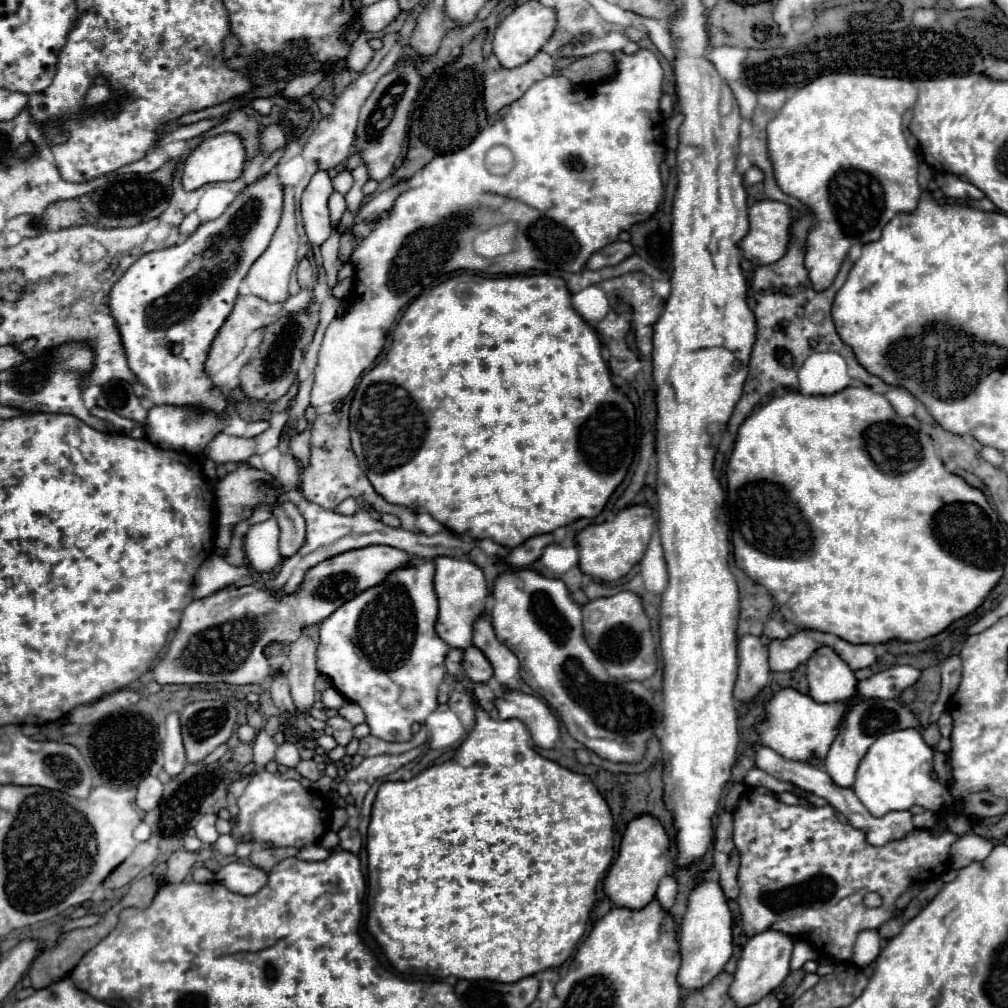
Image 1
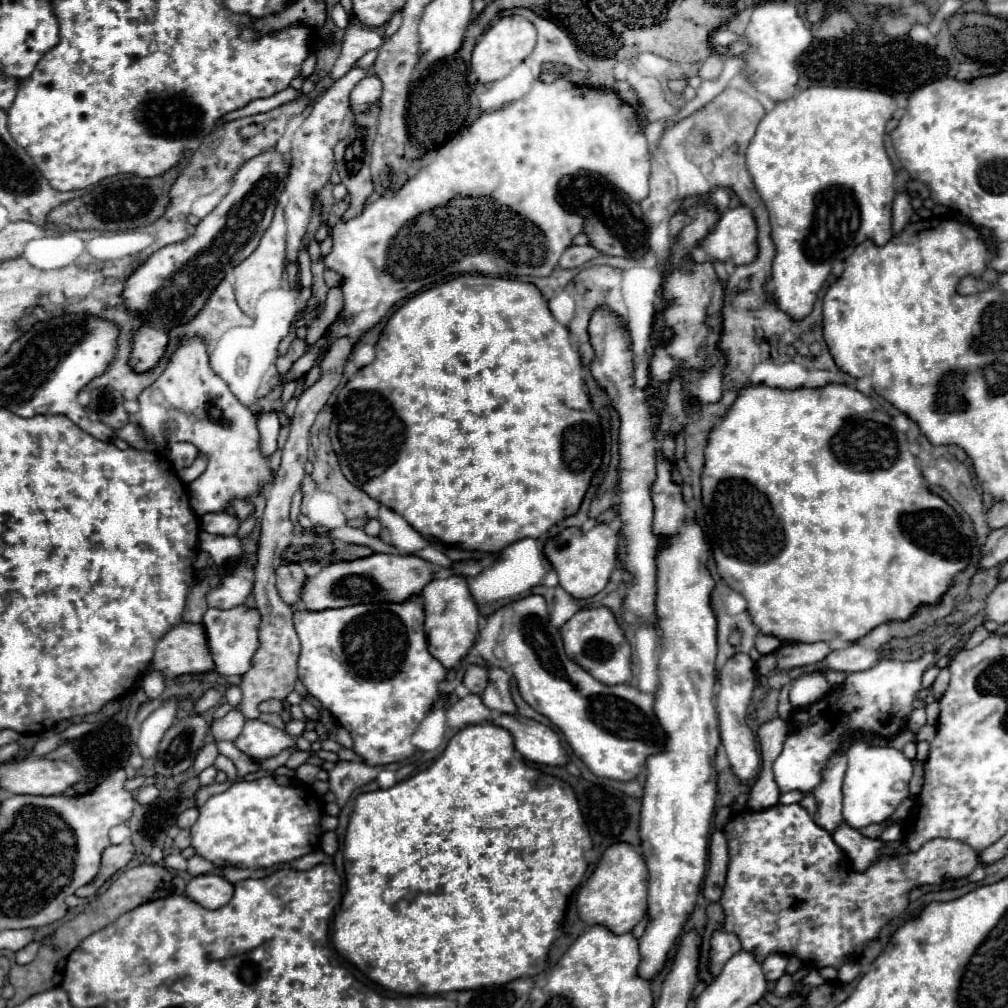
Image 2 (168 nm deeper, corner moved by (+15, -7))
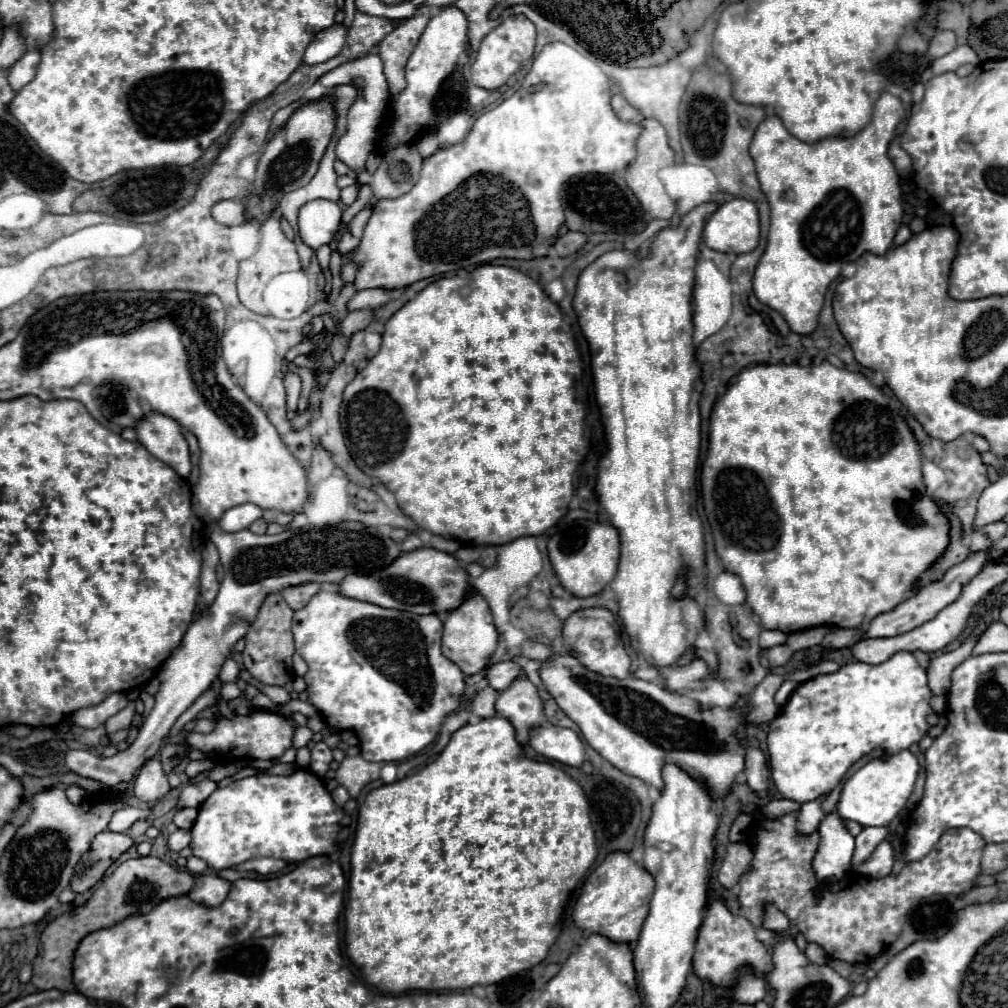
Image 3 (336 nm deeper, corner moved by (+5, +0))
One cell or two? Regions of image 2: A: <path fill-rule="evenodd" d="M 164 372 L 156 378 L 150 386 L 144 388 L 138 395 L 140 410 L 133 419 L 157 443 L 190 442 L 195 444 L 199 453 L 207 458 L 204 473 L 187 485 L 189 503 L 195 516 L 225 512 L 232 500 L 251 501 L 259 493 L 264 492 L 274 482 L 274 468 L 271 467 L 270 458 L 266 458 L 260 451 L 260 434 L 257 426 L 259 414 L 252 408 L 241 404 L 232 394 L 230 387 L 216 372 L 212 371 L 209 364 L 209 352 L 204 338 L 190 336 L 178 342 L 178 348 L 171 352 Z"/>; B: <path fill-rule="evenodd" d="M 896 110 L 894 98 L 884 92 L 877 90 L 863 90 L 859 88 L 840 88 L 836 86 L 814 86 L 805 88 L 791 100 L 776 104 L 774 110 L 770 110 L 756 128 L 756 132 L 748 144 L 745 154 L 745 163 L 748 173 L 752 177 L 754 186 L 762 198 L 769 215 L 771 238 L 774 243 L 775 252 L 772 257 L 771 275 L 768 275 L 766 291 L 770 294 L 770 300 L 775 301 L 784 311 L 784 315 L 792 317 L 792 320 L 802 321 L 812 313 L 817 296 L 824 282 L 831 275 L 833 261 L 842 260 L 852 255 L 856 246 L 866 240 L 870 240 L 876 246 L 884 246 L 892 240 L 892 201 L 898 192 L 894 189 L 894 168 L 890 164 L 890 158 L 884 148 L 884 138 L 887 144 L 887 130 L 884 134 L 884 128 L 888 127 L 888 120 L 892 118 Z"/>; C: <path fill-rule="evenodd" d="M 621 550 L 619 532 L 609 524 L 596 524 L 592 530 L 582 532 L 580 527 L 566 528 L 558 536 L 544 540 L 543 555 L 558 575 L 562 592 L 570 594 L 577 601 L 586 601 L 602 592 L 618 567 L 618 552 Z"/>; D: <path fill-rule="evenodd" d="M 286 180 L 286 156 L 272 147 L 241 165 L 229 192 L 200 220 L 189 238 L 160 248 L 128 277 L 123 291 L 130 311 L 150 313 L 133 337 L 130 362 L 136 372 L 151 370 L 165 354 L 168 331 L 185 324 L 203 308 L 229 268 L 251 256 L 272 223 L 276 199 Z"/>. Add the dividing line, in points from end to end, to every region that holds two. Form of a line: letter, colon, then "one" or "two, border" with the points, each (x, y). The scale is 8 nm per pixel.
A: one
B: one
C: one
D: one

